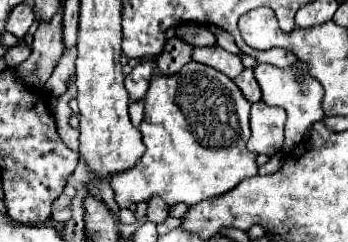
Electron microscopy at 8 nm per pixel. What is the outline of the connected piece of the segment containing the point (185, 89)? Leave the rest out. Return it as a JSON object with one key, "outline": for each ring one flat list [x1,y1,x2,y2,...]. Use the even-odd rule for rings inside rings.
{"outline":[[188,62,178,74,154,74,150,78,148,94,144,100,146,104,140,132,144,136,146,152,130,170,110,176,110,186,116,194,116,202,120,208,128,208,138,202,148,202,148,198,156,194,170,206,178,202,196,204,206,198,224,194,238,186,244,178,258,174,256,154,246,150,246,140,250,138,250,102,228,76,200,62]]}

